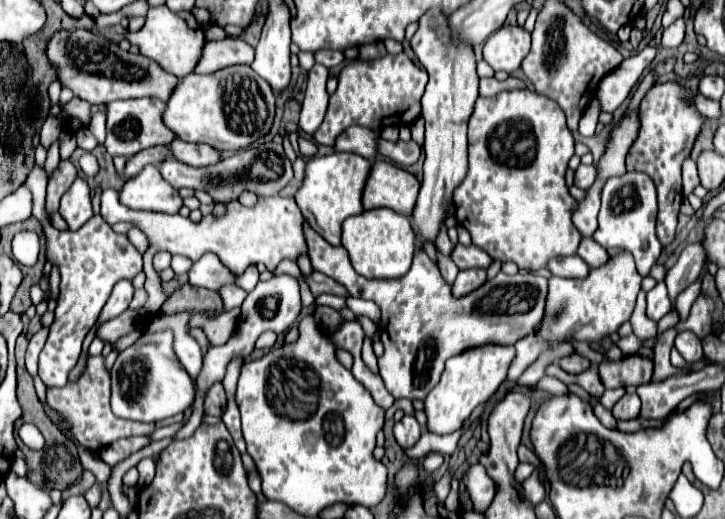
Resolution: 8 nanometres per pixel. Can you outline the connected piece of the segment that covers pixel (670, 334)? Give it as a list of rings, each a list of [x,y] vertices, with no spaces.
[[[668,329],[666,333],[658,335],[658,345],[654,347],[654,375],[652,381],[660,381],[660,379],[668,379],[676,373],[682,373],[682,369],[672,367],[670,363],[670,347],[674,343],[676,331]]]

